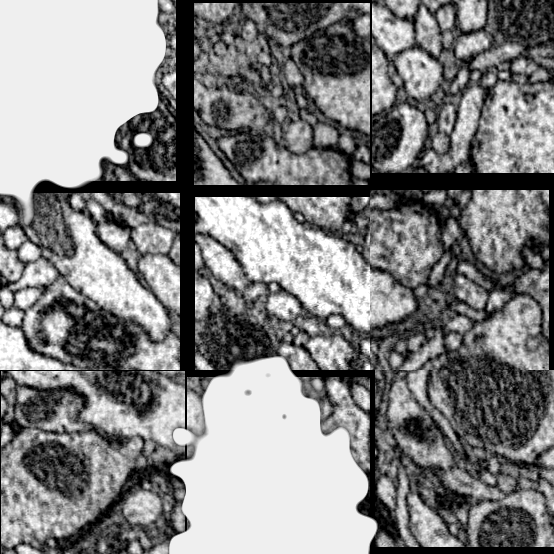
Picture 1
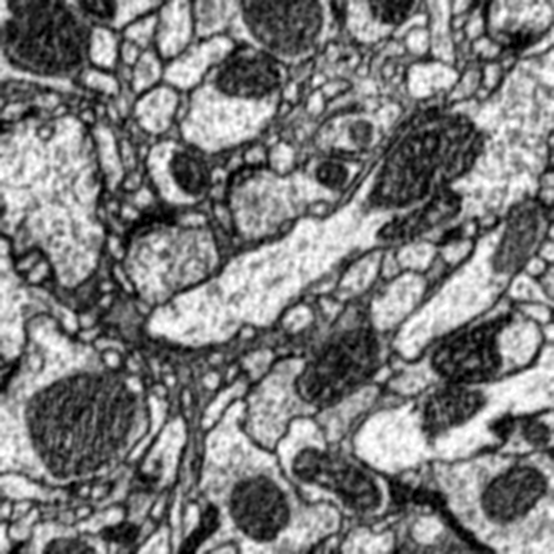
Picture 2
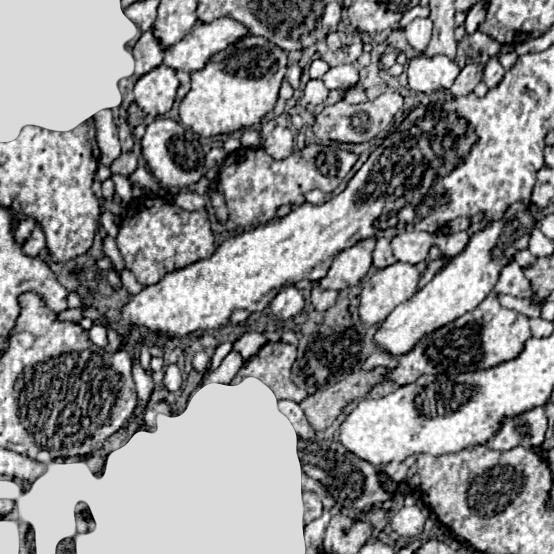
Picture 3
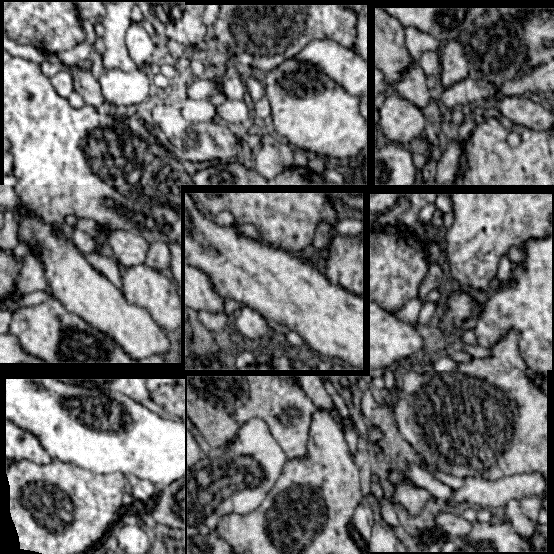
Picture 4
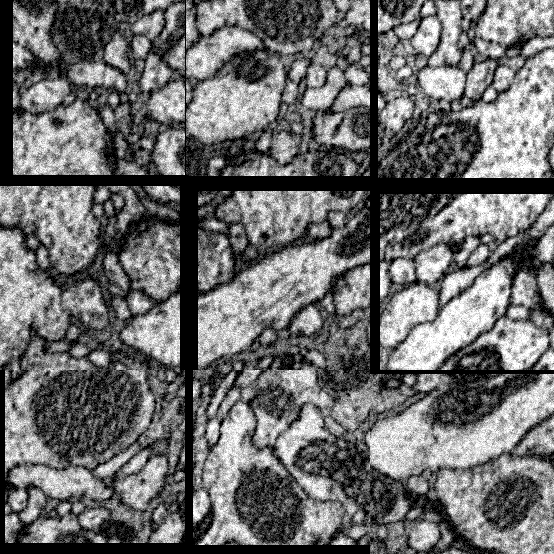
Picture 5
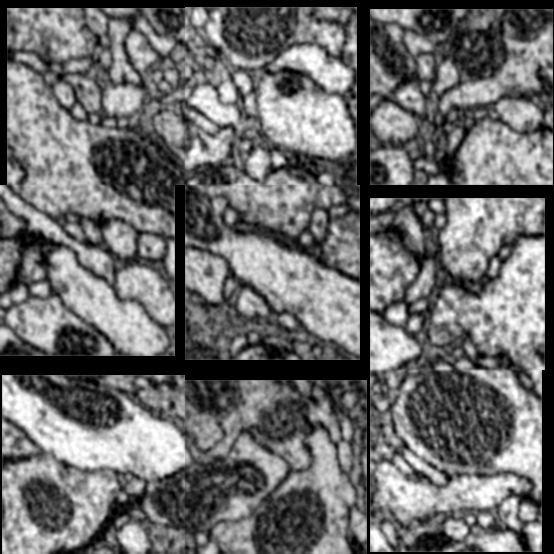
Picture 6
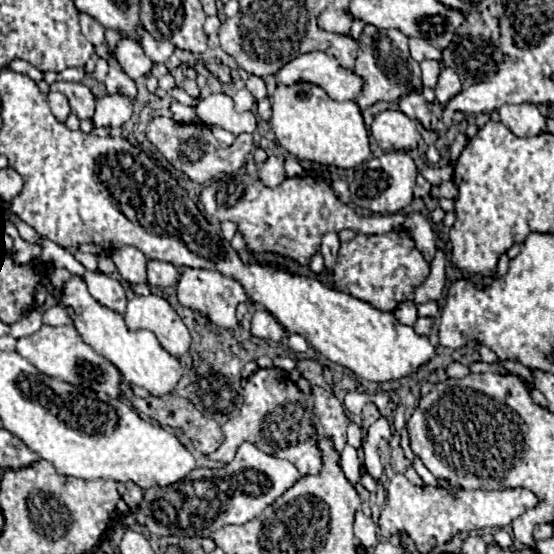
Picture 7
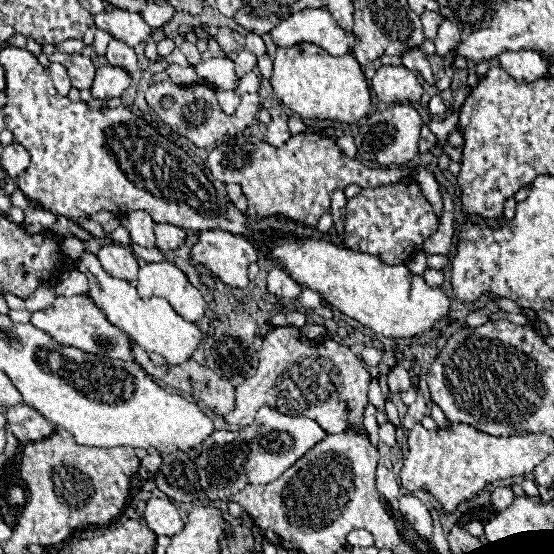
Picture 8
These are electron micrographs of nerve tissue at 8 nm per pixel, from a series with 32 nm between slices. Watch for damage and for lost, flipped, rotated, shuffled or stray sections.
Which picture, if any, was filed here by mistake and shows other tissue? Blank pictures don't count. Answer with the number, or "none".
none

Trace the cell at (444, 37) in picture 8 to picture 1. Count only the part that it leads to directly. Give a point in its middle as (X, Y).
(472, 10)

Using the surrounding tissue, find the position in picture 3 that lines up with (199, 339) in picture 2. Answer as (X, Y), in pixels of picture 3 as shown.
(189, 321)

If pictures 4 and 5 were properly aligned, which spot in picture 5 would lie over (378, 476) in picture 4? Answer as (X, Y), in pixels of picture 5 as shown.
(172, 466)

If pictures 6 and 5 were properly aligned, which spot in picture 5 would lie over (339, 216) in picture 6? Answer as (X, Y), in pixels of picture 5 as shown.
(217, 232)

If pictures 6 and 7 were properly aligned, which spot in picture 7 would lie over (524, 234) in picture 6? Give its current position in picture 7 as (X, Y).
(535, 234)

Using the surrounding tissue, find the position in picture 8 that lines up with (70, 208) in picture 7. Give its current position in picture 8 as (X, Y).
(77, 177)

